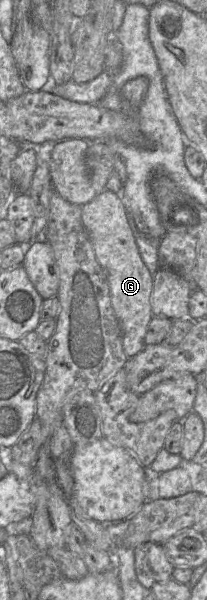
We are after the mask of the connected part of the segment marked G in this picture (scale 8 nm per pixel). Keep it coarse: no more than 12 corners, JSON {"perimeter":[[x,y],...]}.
{"perimeter":[[118,194],[81,218],[107,275],[124,354],[145,345],[154,275],[142,261]]}

